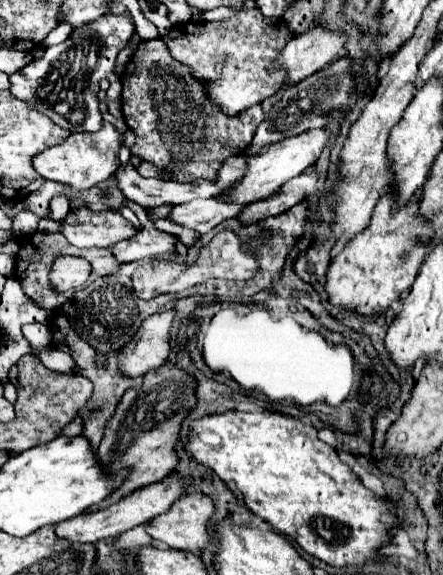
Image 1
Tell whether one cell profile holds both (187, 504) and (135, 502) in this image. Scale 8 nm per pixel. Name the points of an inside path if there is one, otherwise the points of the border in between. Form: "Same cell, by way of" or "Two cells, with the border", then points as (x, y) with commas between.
Two cells, with the border (150, 520), (169, 511), (174, 501), (177, 501), (189, 490)

